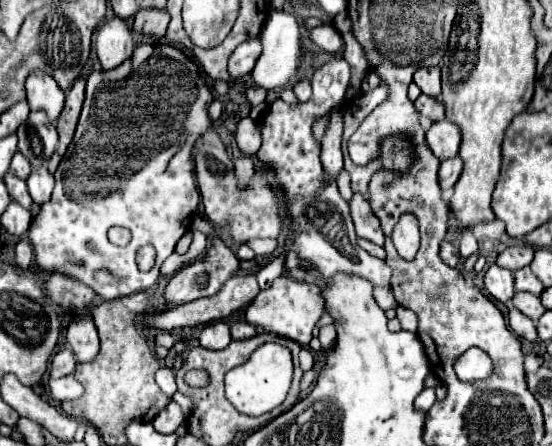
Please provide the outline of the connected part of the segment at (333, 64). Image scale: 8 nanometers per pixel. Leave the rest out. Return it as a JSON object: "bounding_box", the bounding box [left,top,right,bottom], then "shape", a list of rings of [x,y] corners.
{"bounding_box":[257,59,393,287],"shape":[[[331,59],[319,71],[315,71],[311,81],[313,95],[307,103],[289,107],[281,99],[271,101],[269,113],[265,113],[259,121],[263,133],[263,145],[257,155],[263,163],[273,163],[275,175],[285,187],[291,221],[295,227],[291,249],[295,249],[301,255],[301,259],[307,259],[311,267],[319,271],[325,279],[331,279],[337,273],[347,273],[367,279],[375,287],[391,287],[391,275],[393,275],[391,267],[357,245],[357,235],[349,215],[349,205],[341,199],[335,185],[327,185],[319,161],[319,143],[313,139],[311,133],[311,125],[317,117],[345,103],[345,91],[349,79],[351,79],[349,63],[345,59]]]}

